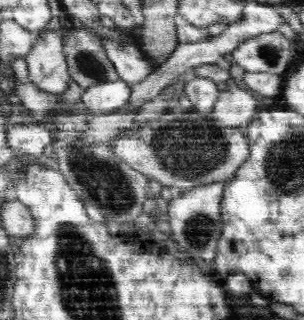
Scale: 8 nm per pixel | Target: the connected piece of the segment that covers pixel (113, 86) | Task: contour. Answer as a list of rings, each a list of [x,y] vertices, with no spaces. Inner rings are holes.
[[[123,80],[103,82],[85,90],[82,101],[91,116],[116,115],[117,111],[131,99],[131,92],[130,84]]]

